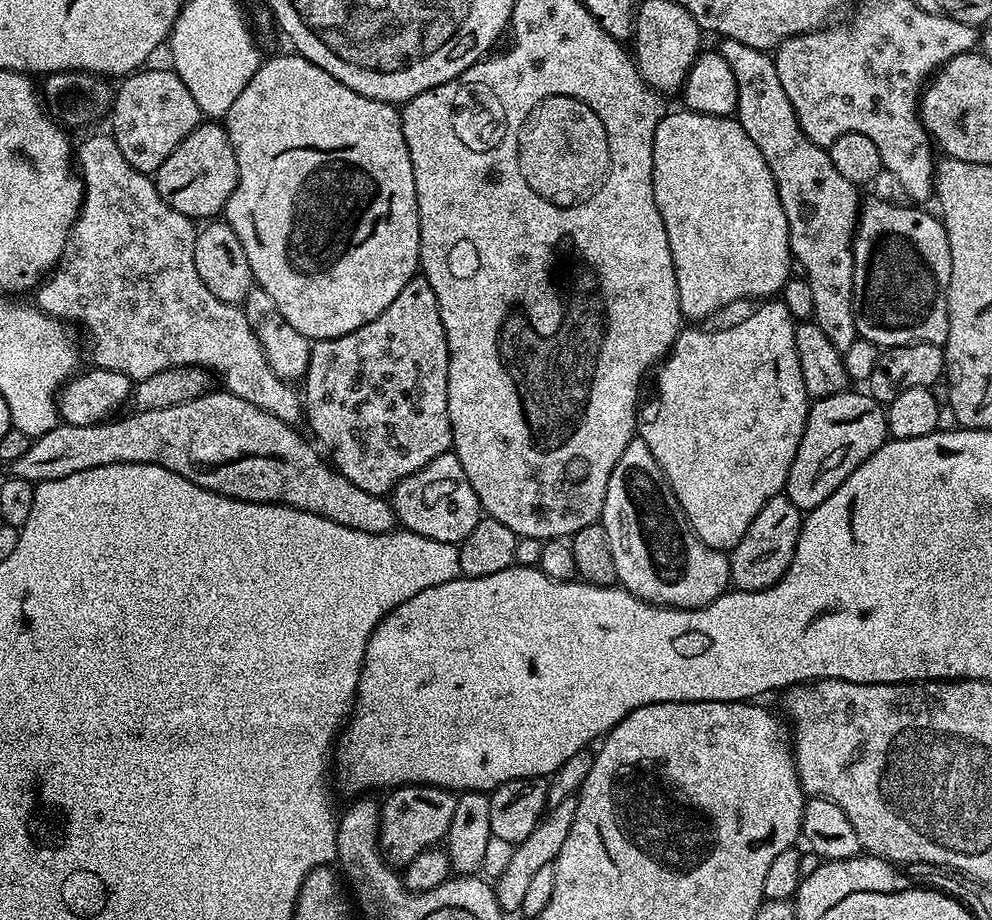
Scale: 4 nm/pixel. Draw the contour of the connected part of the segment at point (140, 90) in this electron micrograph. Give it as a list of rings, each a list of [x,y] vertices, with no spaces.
[[[145,67],[137,70],[119,81],[120,89],[114,92],[110,109],[112,129],[110,135],[118,142],[122,158],[134,166],[134,170],[155,174],[170,158],[170,154],[202,123],[202,114],[198,102],[186,90],[186,82],[177,74],[164,68]]]

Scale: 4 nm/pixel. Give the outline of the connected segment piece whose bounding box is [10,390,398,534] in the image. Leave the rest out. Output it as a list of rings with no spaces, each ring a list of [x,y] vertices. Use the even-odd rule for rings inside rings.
[[[209,390],[192,401],[166,406],[165,409],[133,411],[132,416],[121,415],[119,418],[106,420],[103,424],[74,426],[57,423],[55,428],[46,430],[46,434],[35,437],[30,450],[26,450],[22,458],[10,465],[11,475],[26,478],[35,486],[43,480],[57,480],[70,474],[78,474],[78,470],[94,470],[94,466],[153,464],[166,470],[174,470],[174,474],[182,474],[182,478],[211,492],[246,502],[285,504],[325,516],[342,526],[350,526],[350,530],[362,530],[366,534],[386,534],[397,527],[396,512],[385,497],[366,494],[366,490],[354,486],[354,482],[337,472],[325,457],[323,460],[295,432],[297,429],[293,425],[282,422],[282,418],[246,402],[246,398],[238,398],[227,390],[219,391]]]

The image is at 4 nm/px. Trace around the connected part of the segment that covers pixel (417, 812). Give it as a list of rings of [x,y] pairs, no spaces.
[[[422,784],[401,786],[387,793],[380,806],[380,847],[393,865],[410,863],[427,848],[435,848],[448,835],[450,818],[454,818],[457,793],[447,788],[429,788]]]

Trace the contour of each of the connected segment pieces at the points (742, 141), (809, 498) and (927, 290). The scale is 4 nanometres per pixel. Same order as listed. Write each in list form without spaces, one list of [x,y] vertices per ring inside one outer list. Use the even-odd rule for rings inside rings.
[[[679,111],[665,114],[658,122],[658,130],[654,130],[654,202],[658,202],[662,214],[666,238],[670,238],[680,315],[687,319],[689,316],[692,322],[704,322],[731,300],[775,297],[793,275],[794,257],[774,174],[770,174],[762,150],[754,146],[740,121],[727,116]]]
[[[852,391],[819,397],[809,407],[802,442],[798,442],[798,454],[794,454],[794,462],[784,484],[788,500],[802,510],[811,510],[826,502],[826,498],[830,498],[830,494],[834,494],[834,490],[838,490],[838,486],[842,486],[842,482],[846,482],[846,478],[850,478],[850,474],[854,474],[854,470],[858,470],[858,466],[862,466],[862,462],[866,462],[866,458],[870,458],[870,454],[874,454],[874,450],[878,450],[889,439],[885,405],[879,404],[867,391]]]
[[[872,200],[860,209],[860,218],[856,221],[856,236],[852,239],[852,253],[854,254],[854,286],[852,287],[852,309],[856,334],[861,340],[874,342],[881,349],[907,344],[938,344],[943,346],[948,337],[948,287],[950,286],[950,242],[946,238],[943,220],[923,212],[923,207],[908,206],[903,208],[900,204],[891,204],[888,200]]]

